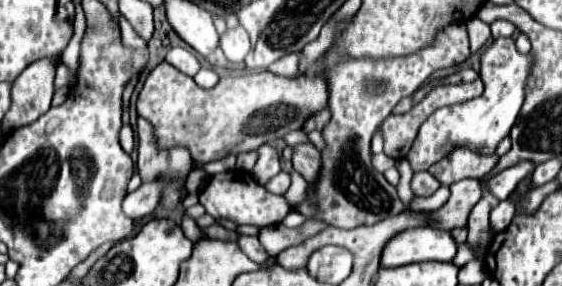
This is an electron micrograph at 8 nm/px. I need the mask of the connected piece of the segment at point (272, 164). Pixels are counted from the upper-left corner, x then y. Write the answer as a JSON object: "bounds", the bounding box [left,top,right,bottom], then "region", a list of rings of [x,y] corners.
{"bounds":[253,144,281,186],"region":[[[263,144],[259,150],[259,160],[253,168],[253,178],[265,186],[275,174],[281,172],[281,166],[279,166],[279,154],[275,148],[271,148],[269,144]]]}

